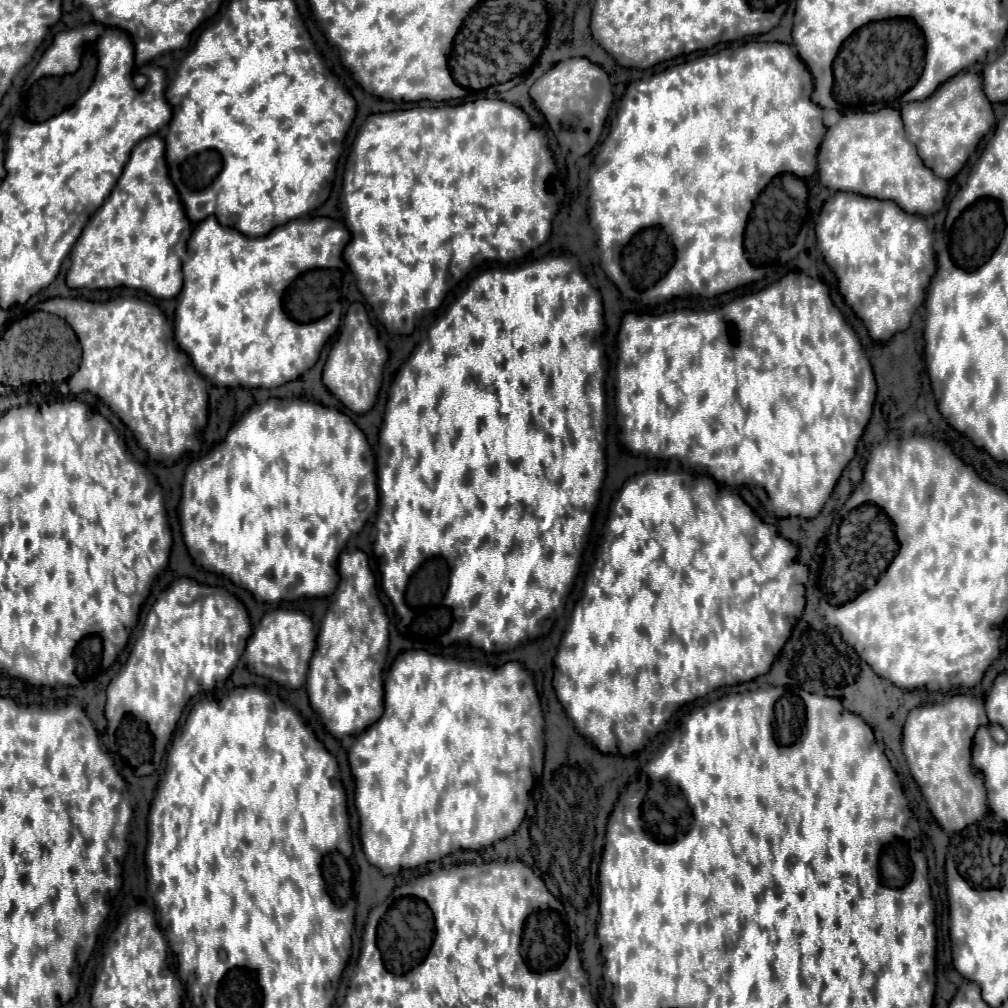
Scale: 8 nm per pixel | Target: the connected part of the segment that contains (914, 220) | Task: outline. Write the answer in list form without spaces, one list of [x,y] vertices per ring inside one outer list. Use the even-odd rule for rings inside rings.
[[[836,192],[830,200],[824,202],[814,230],[824,262],[836,274],[840,296],[852,308],[852,312],[856,312],[856,316],[864,322],[870,338],[884,344],[896,332],[906,330],[914,310],[924,300],[926,286],[930,284],[932,274],[936,272],[936,258],[932,252],[934,238],[924,218],[908,214],[888,200],[882,202],[850,192]]]

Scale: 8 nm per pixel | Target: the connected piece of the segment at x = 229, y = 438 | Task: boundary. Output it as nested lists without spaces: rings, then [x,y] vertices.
[[[270,398],[262,406],[250,408],[232,426],[232,430],[228,430],[224,442],[215,445],[208,454],[197,459],[196,462],[192,462],[186,468],[184,484],[182,484],[182,498],[180,498],[180,504],[178,504],[178,514],[180,514],[180,526],[182,526],[184,544],[188,548],[190,558],[194,560],[194,564],[198,564],[198,568],[226,576],[236,586],[252,592],[252,596],[258,602],[274,604],[274,602],[294,602],[294,600],[300,600],[300,598],[324,598],[324,596],[330,596],[334,592],[338,580],[340,580],[336,566],[338,566],[338,556],[340,556],[342,548],[346,546],[348,538],[354,532],[360,532],[364,528],[366,520],[376,512],[376,508],[378,508],[376,474],[374,474],[372,452],[370,452],[370,446],[366,442],[364,432],[360,432],[346,414],[342,414],[342,412],[338,412],[334,408],[332,410],[324,408],[324,406],[320,406],[320,404],[312,402],[312,400],[294,398],[288,404],[286,400]]]

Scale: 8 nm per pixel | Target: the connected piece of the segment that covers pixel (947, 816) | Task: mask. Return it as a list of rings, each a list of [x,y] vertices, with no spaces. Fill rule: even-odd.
[[[954,696],[946,704],[930,704],[914,708],[904,724],[902,752],[912,778],[916,780],[922,796],[928,804],[932,818],[946,830],[962,832],[968,824],[982,820],[988,806],[984,794],[984,782],[980,774],[972,774],[970,768],[970,746],[980,724],[984,724],[986,712],[978,698]]]

